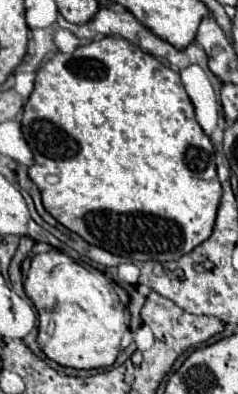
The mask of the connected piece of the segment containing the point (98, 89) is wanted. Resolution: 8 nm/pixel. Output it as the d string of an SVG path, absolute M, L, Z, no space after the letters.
M103 37L97 41L91 41L87 45L77 47L73 53L55 53L47 63L35 73L35 89L29 95L23 117L21 117L21 131L25 135L25 141L33 153L35 163L29 167L29 179L37 185L43 197L43 207L47 213L51 213L63 227L83 237L87 243L101 247L113 255L127 257L131 261L173 261L195 249L199 243L203 243L215 225L217 207L221 201L221 183L215 173L215 149L209 141L209 137L203 133L199 123L195 121L195 111L189 95L185 93L185 87L179 79L179 73L161 65L157 59L153 59L149 53L139 49L137 45L117 39L117 37Z

